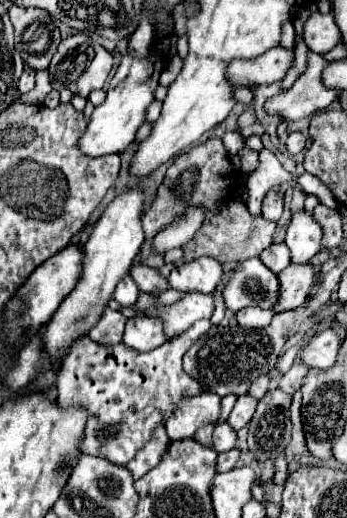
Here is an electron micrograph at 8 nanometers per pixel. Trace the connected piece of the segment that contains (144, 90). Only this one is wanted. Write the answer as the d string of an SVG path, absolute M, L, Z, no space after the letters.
M155 48L143 60L131 58L129 54L123 56L113 80L109 82L105 102L93 110L87 130L79 138L77 146L85 156L99 158L107 154L119 154L135 140L137 128L145 122L145 110L153 102L153 92L159 84L159 74L163 72L165 64L167 64L167 58Z

